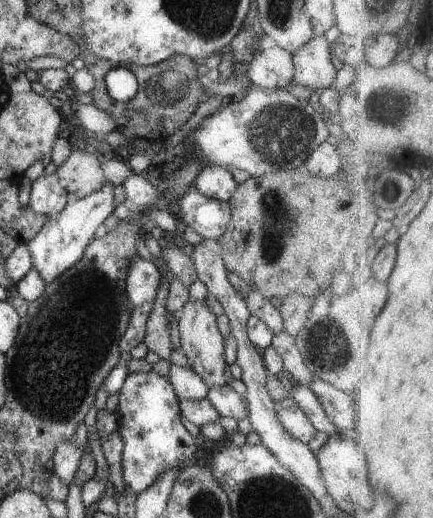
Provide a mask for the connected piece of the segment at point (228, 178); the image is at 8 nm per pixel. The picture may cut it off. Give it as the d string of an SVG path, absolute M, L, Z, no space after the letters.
M216 165L201 168L193 184L199 193L220 202L228 202L238 186L228 168Z

